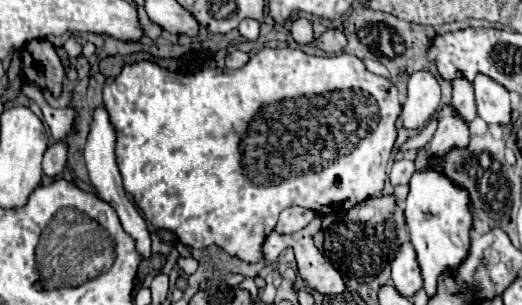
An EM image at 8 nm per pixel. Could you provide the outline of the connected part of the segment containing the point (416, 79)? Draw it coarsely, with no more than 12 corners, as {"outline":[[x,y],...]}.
{"outline":[[418,70],[402,108],[406,128],[422,128],[440,106],[438,78]]}

